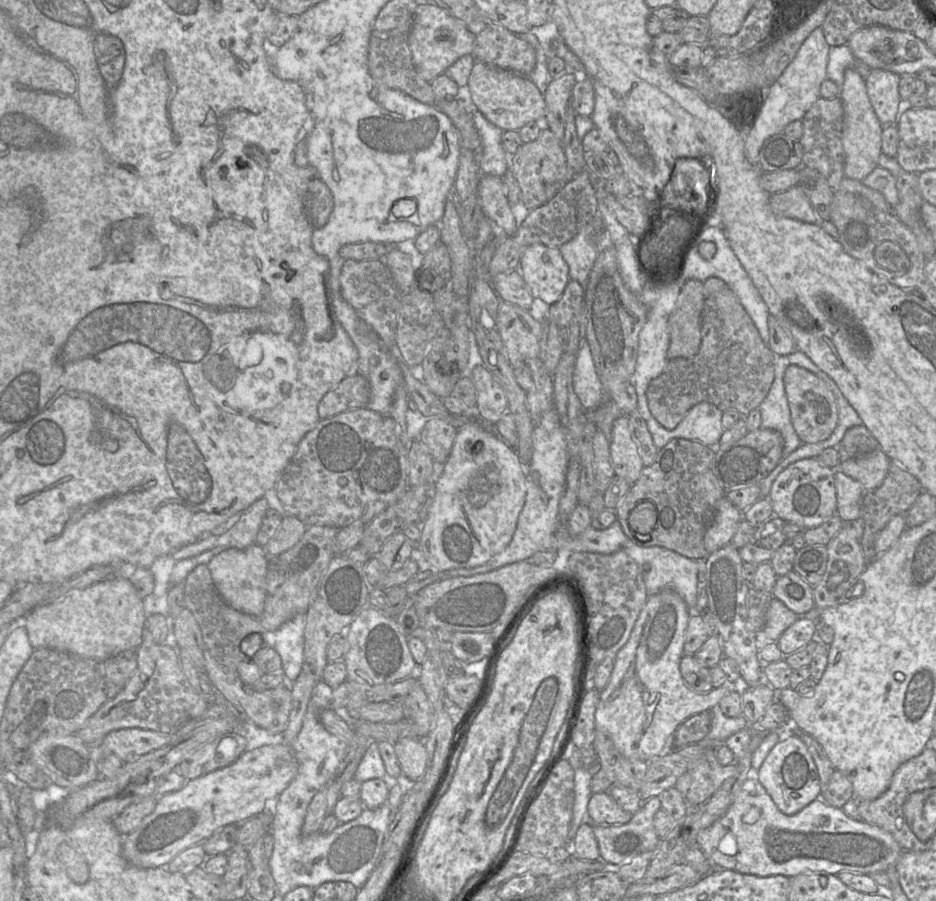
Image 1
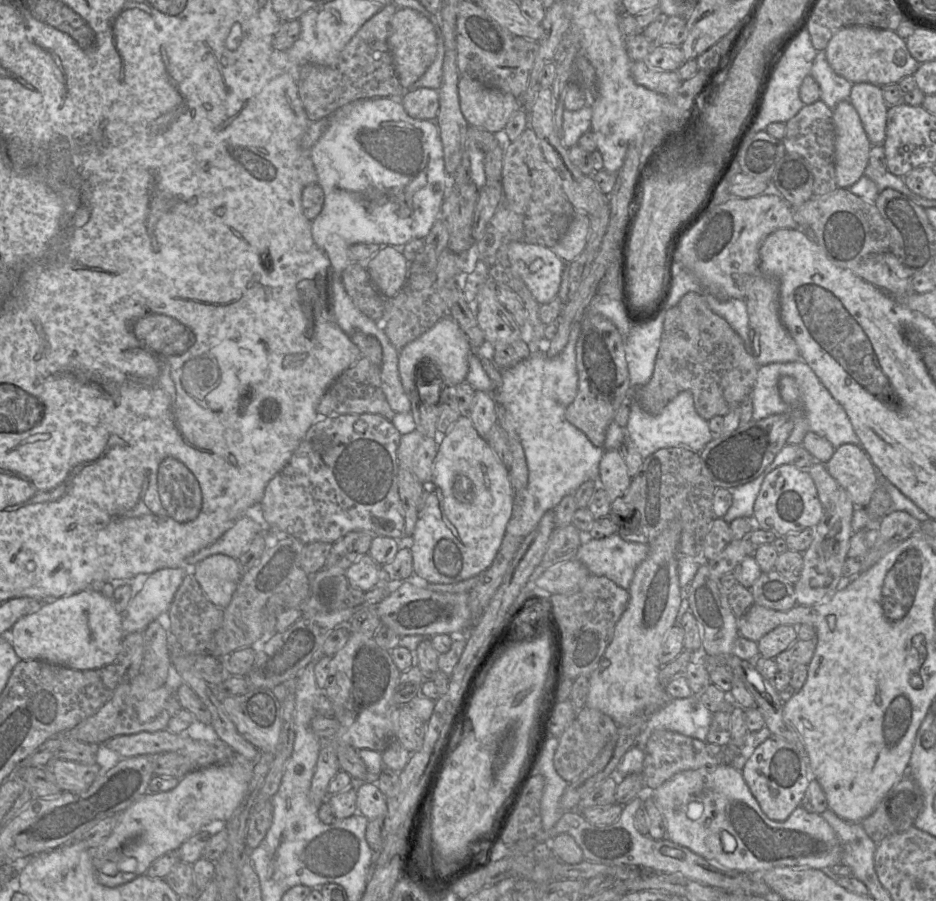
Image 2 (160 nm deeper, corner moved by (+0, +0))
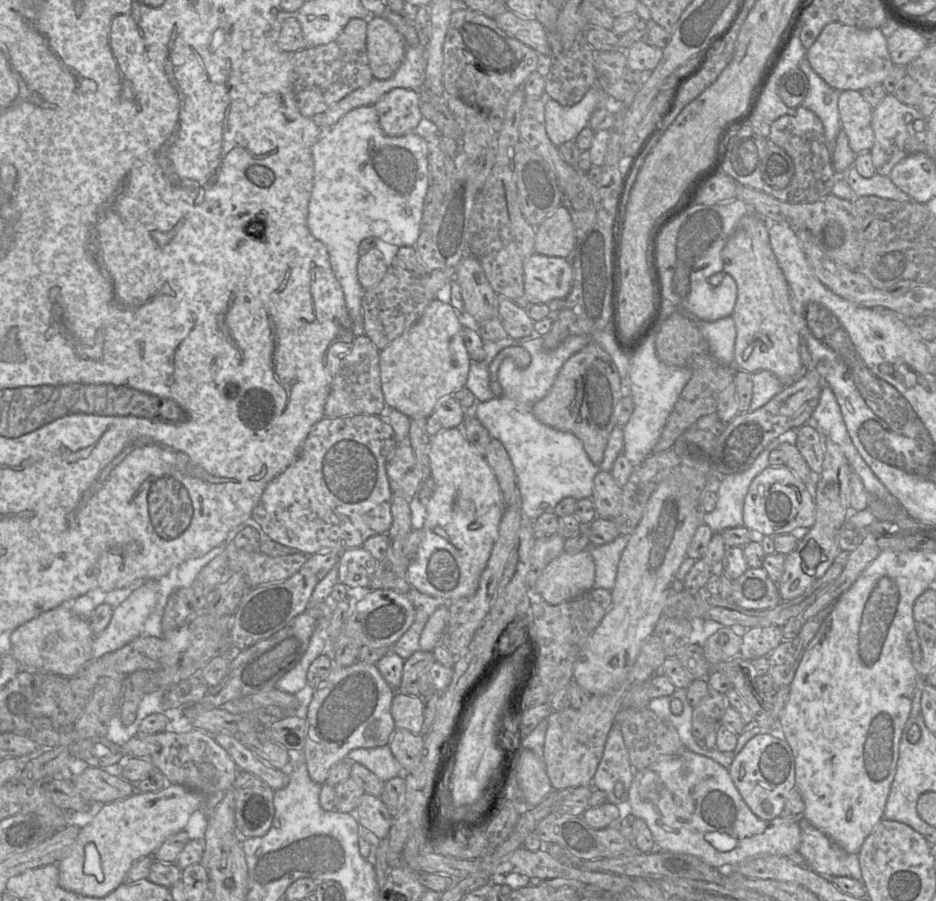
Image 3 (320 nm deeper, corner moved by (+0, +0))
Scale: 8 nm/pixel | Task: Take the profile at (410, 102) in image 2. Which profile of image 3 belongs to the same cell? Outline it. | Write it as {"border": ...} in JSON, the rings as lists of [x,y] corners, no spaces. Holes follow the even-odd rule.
{"border":[[[394,88],[383,95],[374,107],[382,131],[389,137],[413,132],[422,119],[418,91]]]}

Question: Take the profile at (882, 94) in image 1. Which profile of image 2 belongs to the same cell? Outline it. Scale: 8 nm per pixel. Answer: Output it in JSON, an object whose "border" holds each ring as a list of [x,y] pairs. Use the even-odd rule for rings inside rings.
{"border":[[[867,82],[855,83],[848,100],[856,109],[871,144],[882,145],[888,111],[882,88]]]}

